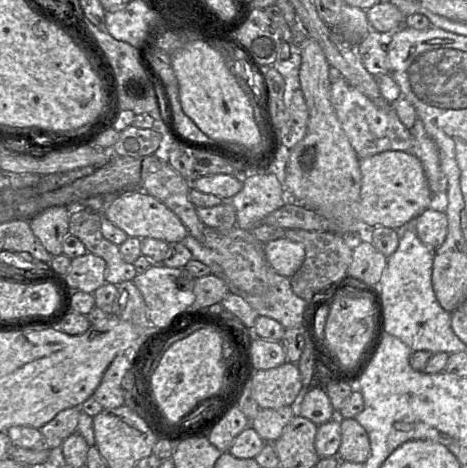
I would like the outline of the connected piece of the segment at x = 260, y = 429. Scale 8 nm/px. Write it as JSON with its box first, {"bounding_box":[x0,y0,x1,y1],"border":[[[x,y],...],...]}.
{"bounding_box":[250,404,297,443],"border":[[[297,404],[278,409],[259,409],[250,426],[265,443],[274,443],[282,434],[285,426],[297,414]]]}

